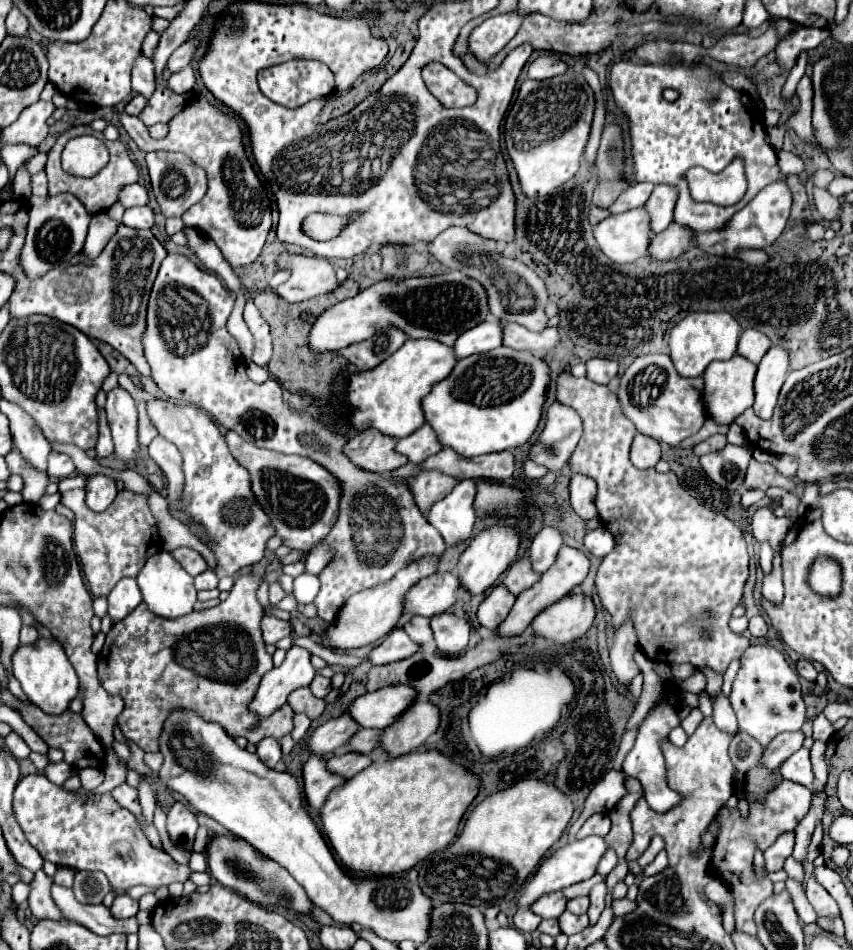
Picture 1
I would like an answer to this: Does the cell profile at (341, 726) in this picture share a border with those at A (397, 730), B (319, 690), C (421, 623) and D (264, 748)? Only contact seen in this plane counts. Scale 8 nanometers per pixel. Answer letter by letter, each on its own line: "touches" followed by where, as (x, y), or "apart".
A: apart
B: apart
C: apart
D: apart

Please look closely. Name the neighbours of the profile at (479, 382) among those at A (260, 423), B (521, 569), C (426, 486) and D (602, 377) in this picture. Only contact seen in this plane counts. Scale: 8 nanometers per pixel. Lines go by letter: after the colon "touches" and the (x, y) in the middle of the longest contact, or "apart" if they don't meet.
A: touches (476, 455)
B: apart
C: apart
D: apart

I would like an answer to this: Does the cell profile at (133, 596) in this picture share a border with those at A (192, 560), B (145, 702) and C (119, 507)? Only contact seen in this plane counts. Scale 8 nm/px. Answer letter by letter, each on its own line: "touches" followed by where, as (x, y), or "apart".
A: apart
B: touches (128, 613)
C: touches (117, 583)

